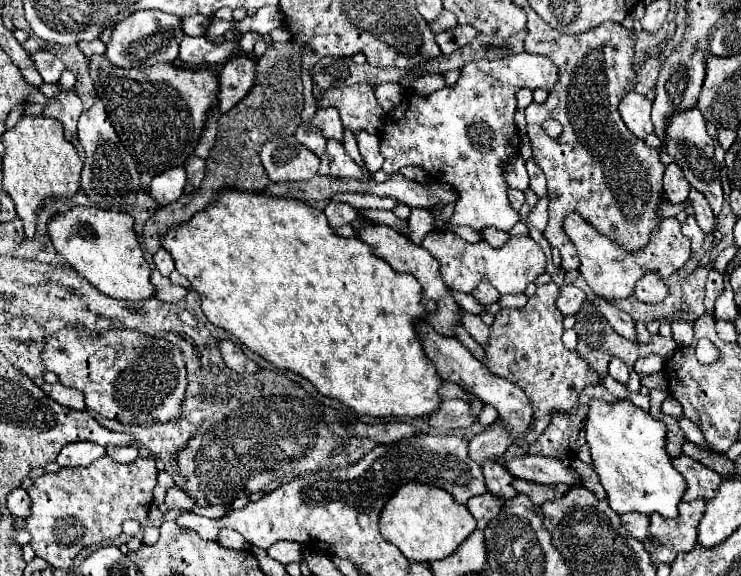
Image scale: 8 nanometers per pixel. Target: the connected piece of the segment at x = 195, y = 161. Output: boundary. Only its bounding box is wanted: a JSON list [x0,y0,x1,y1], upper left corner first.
[184,156,204,194]

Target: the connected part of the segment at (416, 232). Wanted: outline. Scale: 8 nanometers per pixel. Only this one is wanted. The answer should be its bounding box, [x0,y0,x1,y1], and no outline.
[408,208,434,245]

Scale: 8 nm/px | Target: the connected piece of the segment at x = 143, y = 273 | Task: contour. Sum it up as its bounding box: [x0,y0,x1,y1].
[48,206,154,300]

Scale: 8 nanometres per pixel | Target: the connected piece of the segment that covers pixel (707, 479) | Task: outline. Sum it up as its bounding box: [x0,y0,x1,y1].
[672,454,722,502]

